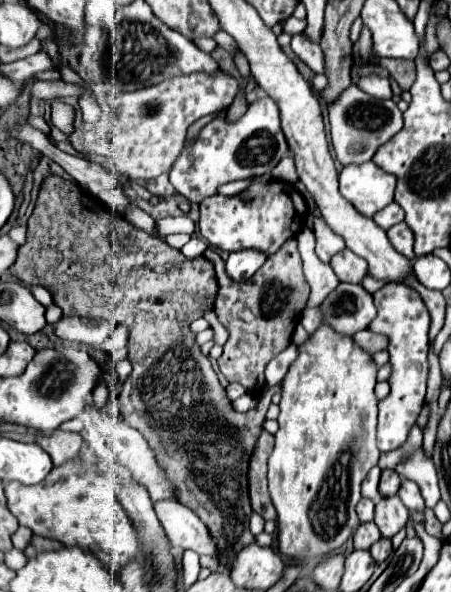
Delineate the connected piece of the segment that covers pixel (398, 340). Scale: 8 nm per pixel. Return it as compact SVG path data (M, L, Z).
M389 283L383 289L379 289L373 297L379 315L369 325L369 329L389 337L387 351L391 355L391 365L393 365L393 373L389 377L391 393L379 401L379 425L377 425L377 447L381 453L387 453L401 447L407 441L409 429L415 423L415 415L419 415L419 407L423 407L425 401L427 375L429 375L427 345L429 345L431 317L419 293L407 285Z

